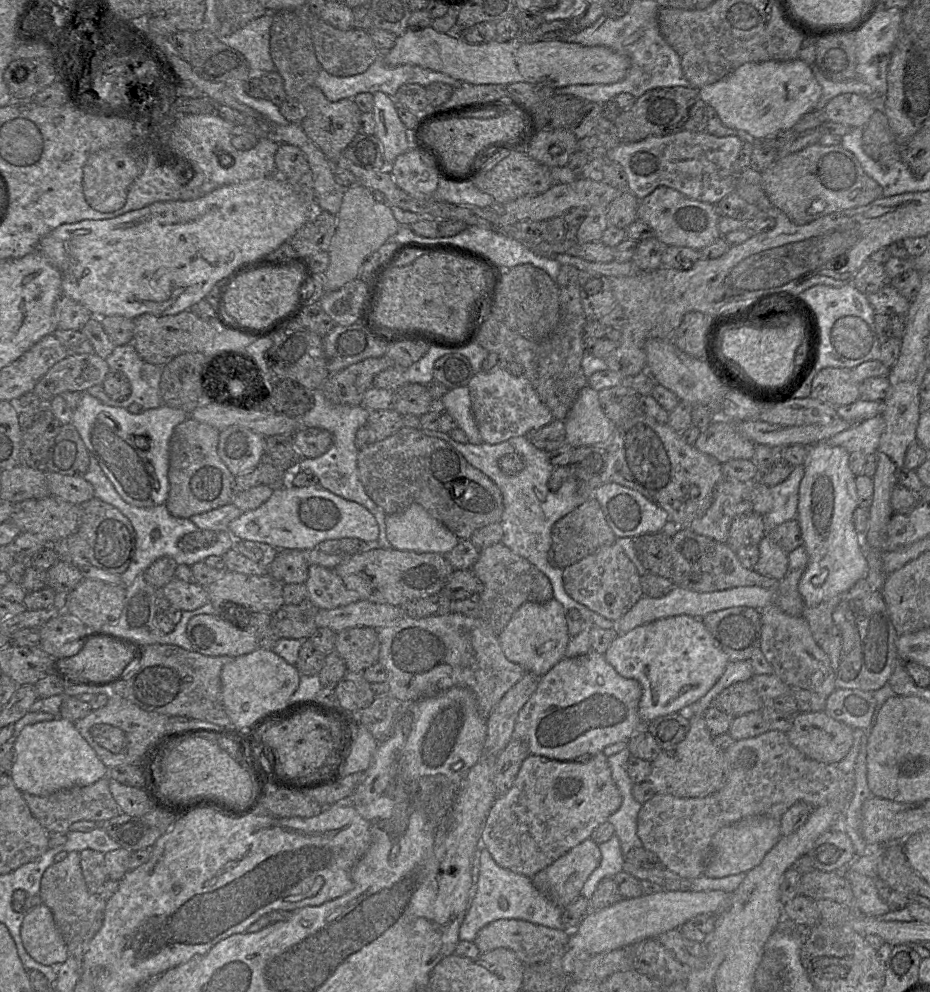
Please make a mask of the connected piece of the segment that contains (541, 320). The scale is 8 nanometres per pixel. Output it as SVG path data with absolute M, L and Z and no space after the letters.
M520 264L501 270L496 288L494 312L509 329L528 340L547 337L558 322L560 287L542 269L532 264Z

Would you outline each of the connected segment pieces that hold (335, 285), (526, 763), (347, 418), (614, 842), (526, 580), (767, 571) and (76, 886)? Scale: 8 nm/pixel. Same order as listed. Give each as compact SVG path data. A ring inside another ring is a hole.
M357 184L344 190L339 212L336 214L336 230L328 248L329 265L324 272L325 292L339 289L347 282L358 278L364 259L391 239L398 239L400 224L392 207L386 202L377 202L371 190Z
M602 752L584 755L574 760L555 760L530 754L521 764L512 787L495 800L482 831L482 846L486 847L495 862L508 870L532 878L560 856L591 837L593 831L622 804L607 756Z
M321 388L312 390L312 407L299 419L299 424L304 427L318 427L328 430L333 436L332 445L322 455L315 458L300 458L296 470L313 473L318 479L318 485L332 493L366 507L375 517L379 533L386 526L386 514L366 493L360 479L357 467L359 449L355 445L357 430L367 424L370 410L362 405L346 405L331 402L324 395Z
M614 834L608 841L599 844L601 861L599 866L590 874L581 890L582 896L591 899L599 882L606 877L613 877L623 871L625 857L621 850L619 838Z
M501 542L480 551L471 570L482 583L482 591L476 597L481 605L479 618L485 621L497 636L522 604L545 603L553 598L553 589L548 577Z
M767 534L758 544L759 559L754 567L757 573L781 581L790 571L788 553Z
M68 852L67 857L49 866L40 881L40 897L54 917L66 943L68 955L81 961L91 939L103 924L106 901L97 894L91 894L85 883L80 864L80 853Z

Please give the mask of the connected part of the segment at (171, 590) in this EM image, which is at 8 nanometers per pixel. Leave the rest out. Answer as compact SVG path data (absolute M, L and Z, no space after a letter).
M175 577L162 588L160 594L171 606L181 611L192 611L209 602L206 587L198 583L187 583Z

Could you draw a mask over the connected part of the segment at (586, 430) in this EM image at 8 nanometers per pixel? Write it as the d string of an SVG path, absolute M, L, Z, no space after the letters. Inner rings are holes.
M589 385L580 390L563 422L565 442L572 447L606 446L615 426L599 403L598 391Z

